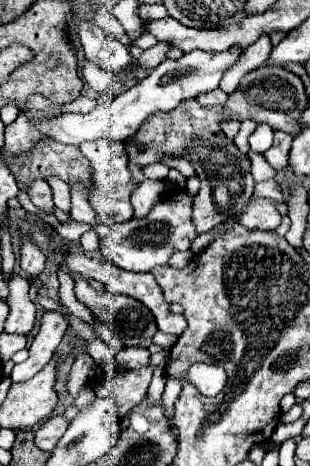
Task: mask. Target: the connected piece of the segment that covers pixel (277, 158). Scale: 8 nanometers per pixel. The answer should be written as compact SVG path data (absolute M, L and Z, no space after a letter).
M274 131L274 143L272 143L272 147L264 153L266 161L268 161L274 169L284 169L284 167L288 165L290 143L292 143L292 135L282 133L282 131Z

